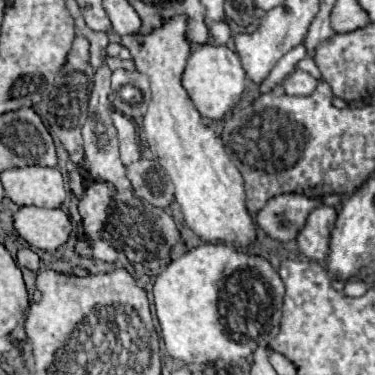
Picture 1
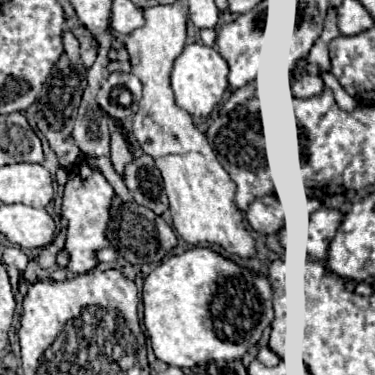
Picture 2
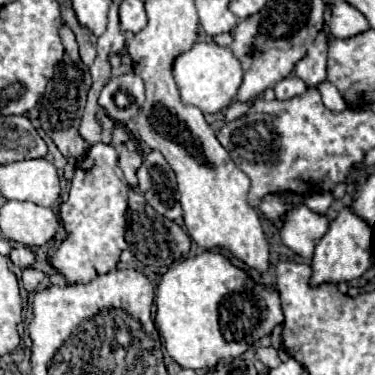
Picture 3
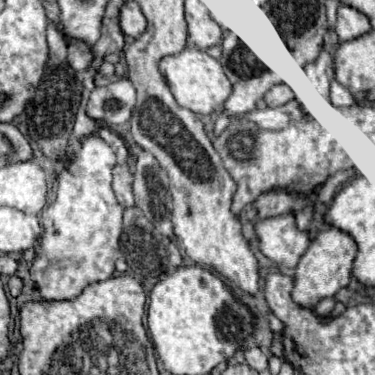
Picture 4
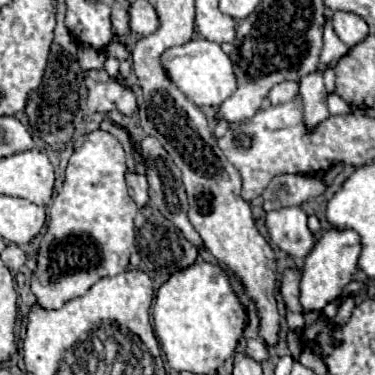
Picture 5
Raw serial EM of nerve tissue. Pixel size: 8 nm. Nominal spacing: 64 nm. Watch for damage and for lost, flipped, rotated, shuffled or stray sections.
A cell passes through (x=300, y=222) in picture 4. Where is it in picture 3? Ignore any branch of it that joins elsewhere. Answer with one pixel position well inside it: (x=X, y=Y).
(x=320, y=203)

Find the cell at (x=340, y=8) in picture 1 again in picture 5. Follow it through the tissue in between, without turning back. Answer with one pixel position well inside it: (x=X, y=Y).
(x=351, y=29)

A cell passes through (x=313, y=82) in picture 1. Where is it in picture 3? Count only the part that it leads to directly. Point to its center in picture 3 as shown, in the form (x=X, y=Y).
(x=292, y=87)

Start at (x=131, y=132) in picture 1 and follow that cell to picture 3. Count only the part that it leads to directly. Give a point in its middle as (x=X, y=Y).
(x=130, y=161)

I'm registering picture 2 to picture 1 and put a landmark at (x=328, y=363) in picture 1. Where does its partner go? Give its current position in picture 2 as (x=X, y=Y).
(x=338, y=363)

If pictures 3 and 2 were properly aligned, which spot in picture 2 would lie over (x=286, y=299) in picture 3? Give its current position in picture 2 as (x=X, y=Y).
(x=278, y=299)

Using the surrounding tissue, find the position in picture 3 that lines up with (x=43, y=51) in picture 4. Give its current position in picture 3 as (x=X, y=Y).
(x=53, y=44)

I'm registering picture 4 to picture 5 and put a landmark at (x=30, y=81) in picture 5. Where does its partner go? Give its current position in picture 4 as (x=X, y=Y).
(x=21, y=88)

